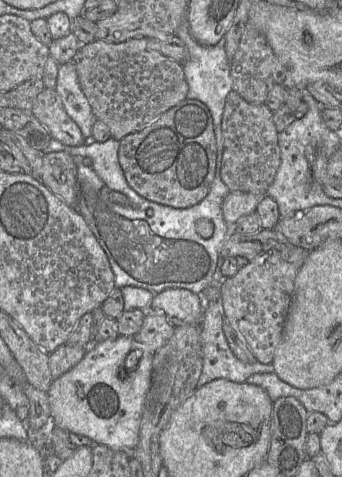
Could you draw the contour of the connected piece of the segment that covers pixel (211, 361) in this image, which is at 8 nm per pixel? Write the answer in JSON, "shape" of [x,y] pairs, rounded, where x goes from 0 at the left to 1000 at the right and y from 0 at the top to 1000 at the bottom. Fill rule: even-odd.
{"shape":[[[643,631],[599,633],[596,660],[588,675],[588,725],[594,740],[591,780],[576,801],[576,813],[629,795],[664,795],[690,803],[711,803],[740,784],[798,782],[795,763],[713,761],[675,736],[652,696],[652,654]]]}

